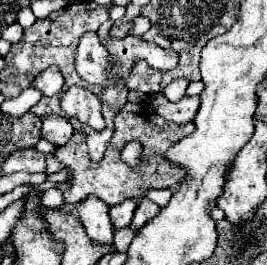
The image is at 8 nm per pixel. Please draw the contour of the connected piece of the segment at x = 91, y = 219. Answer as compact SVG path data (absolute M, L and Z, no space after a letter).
M87 197L79 205L79 219L93 243L113 245L115 227L109 219L109 207L97 197Z

